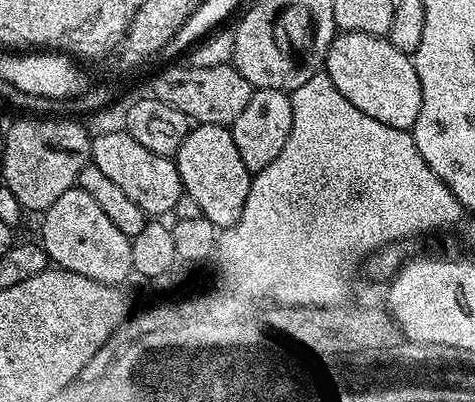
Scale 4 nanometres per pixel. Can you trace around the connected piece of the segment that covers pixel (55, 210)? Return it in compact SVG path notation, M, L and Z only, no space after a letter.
M72 188L66 190L42 215L43 218L43 239L41 245L48 259L58 269L77 272L81 276L89 276L89 280L97 280L106 286L119 286L127 277L132 277L133 252L131 251L131 239L116 228L113 220L105 216L105 211L97 205L97 200L89 196L89 192Z

